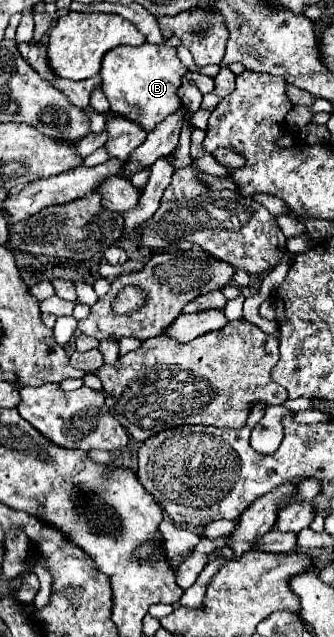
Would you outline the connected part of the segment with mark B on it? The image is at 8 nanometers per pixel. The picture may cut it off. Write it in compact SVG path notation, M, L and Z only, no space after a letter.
M144 43L140 47L120 45L106 53L102 61L102 91L106 93L112 113L126 117L138 123L146 133L150 133L158 123L162 123L168 115L180 109L178 87L182 85L182 77L188 69L178 59L178 53L172 45L150 45Z

